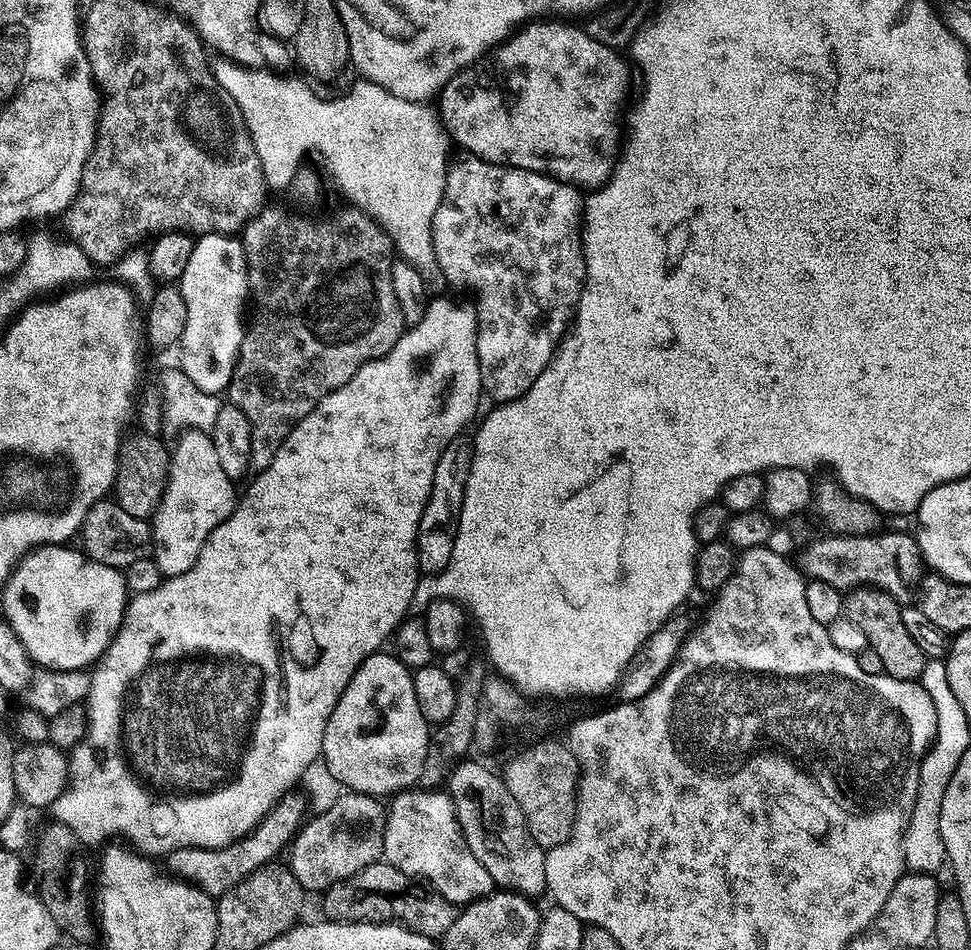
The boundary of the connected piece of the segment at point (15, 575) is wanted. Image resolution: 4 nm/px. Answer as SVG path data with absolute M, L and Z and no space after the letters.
M45 544L29 552L2 585L2 592L3 619L22 638L33 665L53 672L91 669L120 629L130 599L121 569L89 560L83 551L63 544Z

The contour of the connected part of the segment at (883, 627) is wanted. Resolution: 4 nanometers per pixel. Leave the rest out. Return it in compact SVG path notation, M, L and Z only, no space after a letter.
M857 589L846 596L846 615L850 622L854 622L854 626L862 629L862 634L866 634L868 647L882 658L883 675L893 676L899 680L919 681L926 657L918 642L914 642L914 638L906 634L900 610L901 605L895 596L888 596L885 592L878 592L875 589Z

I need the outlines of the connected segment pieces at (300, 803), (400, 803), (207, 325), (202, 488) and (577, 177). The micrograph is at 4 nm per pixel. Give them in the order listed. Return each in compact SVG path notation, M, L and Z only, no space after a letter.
M303 791L287 792L274 807L266 813L251 831L245 833L240 840L227 844L221 848L176 848L166 857L166 868L171 875L189 882L202 889L207 896L218 898L226 894L238 882L242 882L250 874L254 874L265 866L271 865L272 860L280 851L287 849L296 839L309 815L310 805L308 797Z
M444 790L416 791L397 792L387 801L383 859L388 859L390 867L408 876L429 880L436 887L433 888L435 895L457 906L467 906L491 894L494 885L490 874L486 874L486 866L474 858L470 846L466 846L451 796Z
M219 232L199 237L193 243L190 262L186 262L178 287L182 298L186 298L186 330L178 345L179 371L184 372L198 390L223 393L234 374L246 327L248 267L241 241Z
M186 432L179 440L176 449L173 447L170 452L164 497L150 520L150 556L156 560L164 578L186 574L186 570L198 562L206 538L210 538L210 534L230 518L238 503L237 485L226 478L218 463L211 435Z
M537 18L515 29L507 39L500 41L494 51L487 58L481 58L474 64L454 73L440 89L438 101L438 117L445 133L450 137L453 145L461 144L469 156L476 156L487 164L497 164L501 168L521 168L531 172L542 172L552 176L560 172L563 184L573 185L581 190L595 190L612 174L614 161L618 156L618 140L616 144L616 119L621 119L620 103L624 100L626 88L626 70L618 58L617 49L607 48L602 42L594 42L590 34L586 34L583 27L563 24L560 18Z

